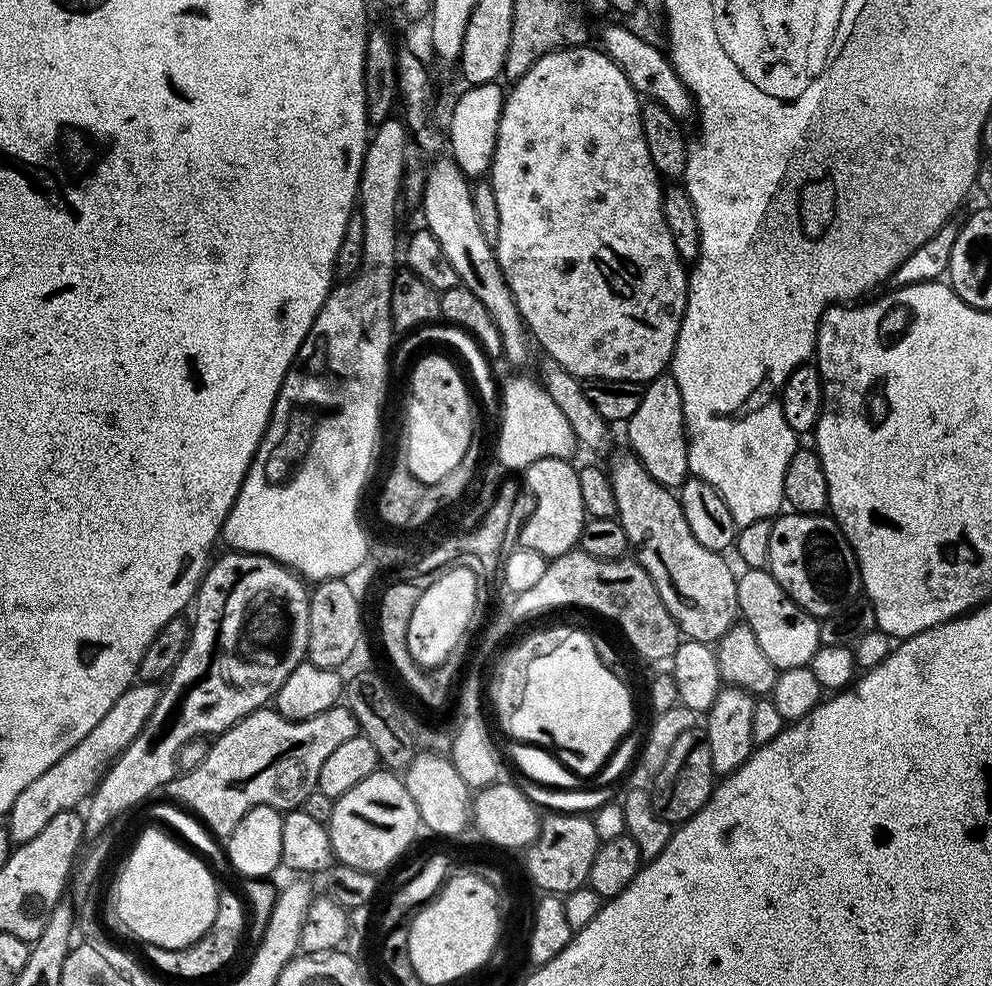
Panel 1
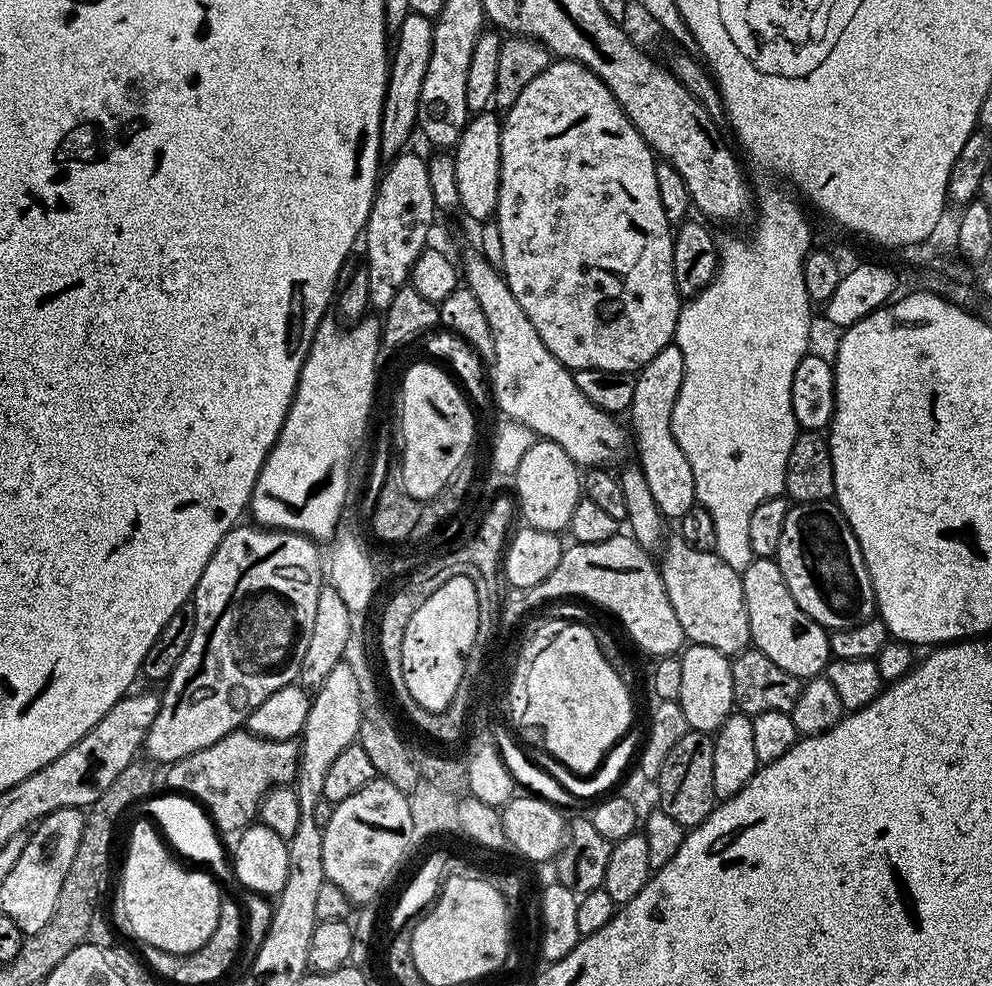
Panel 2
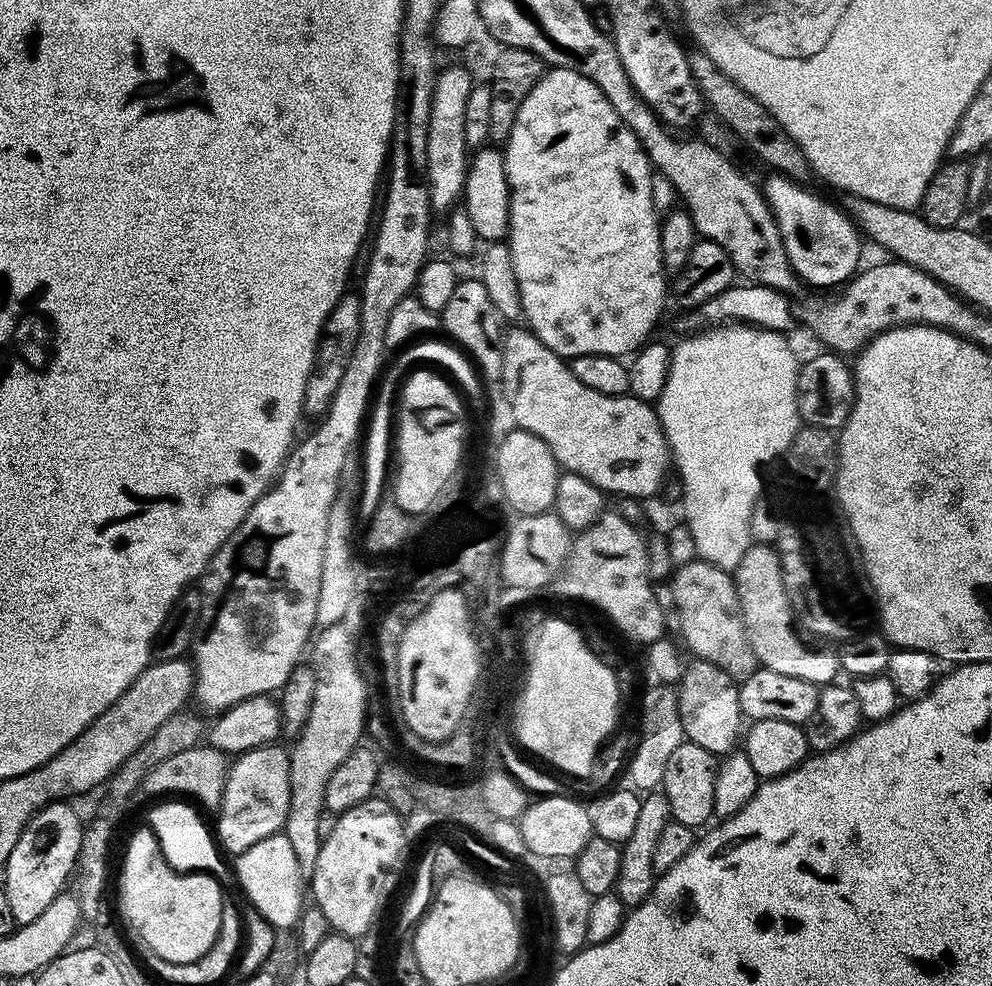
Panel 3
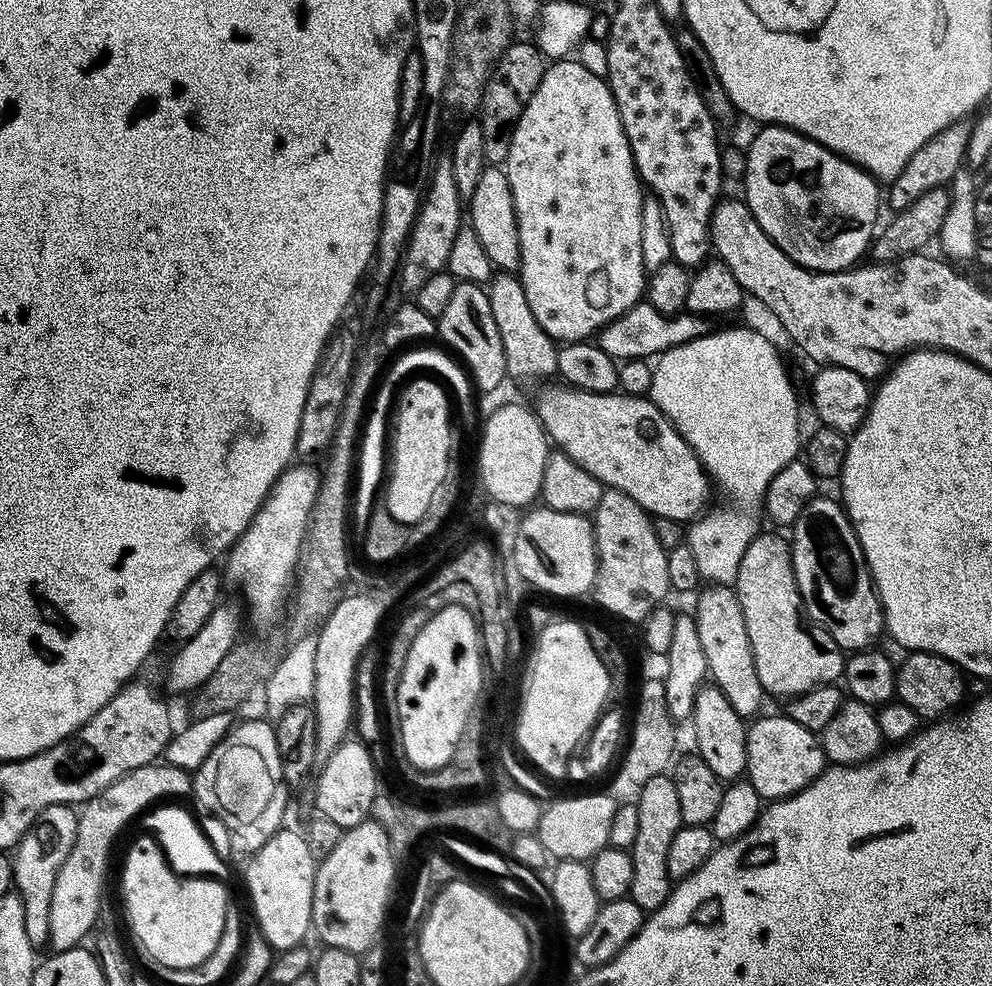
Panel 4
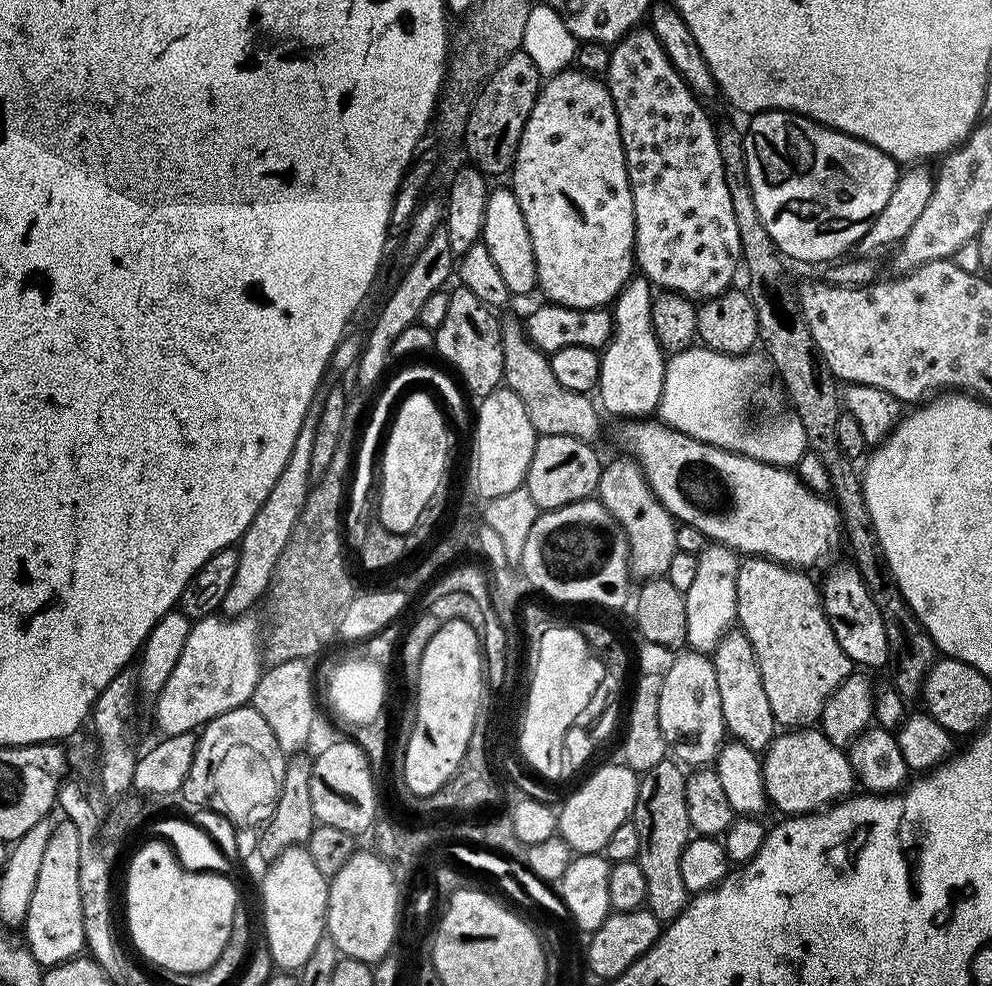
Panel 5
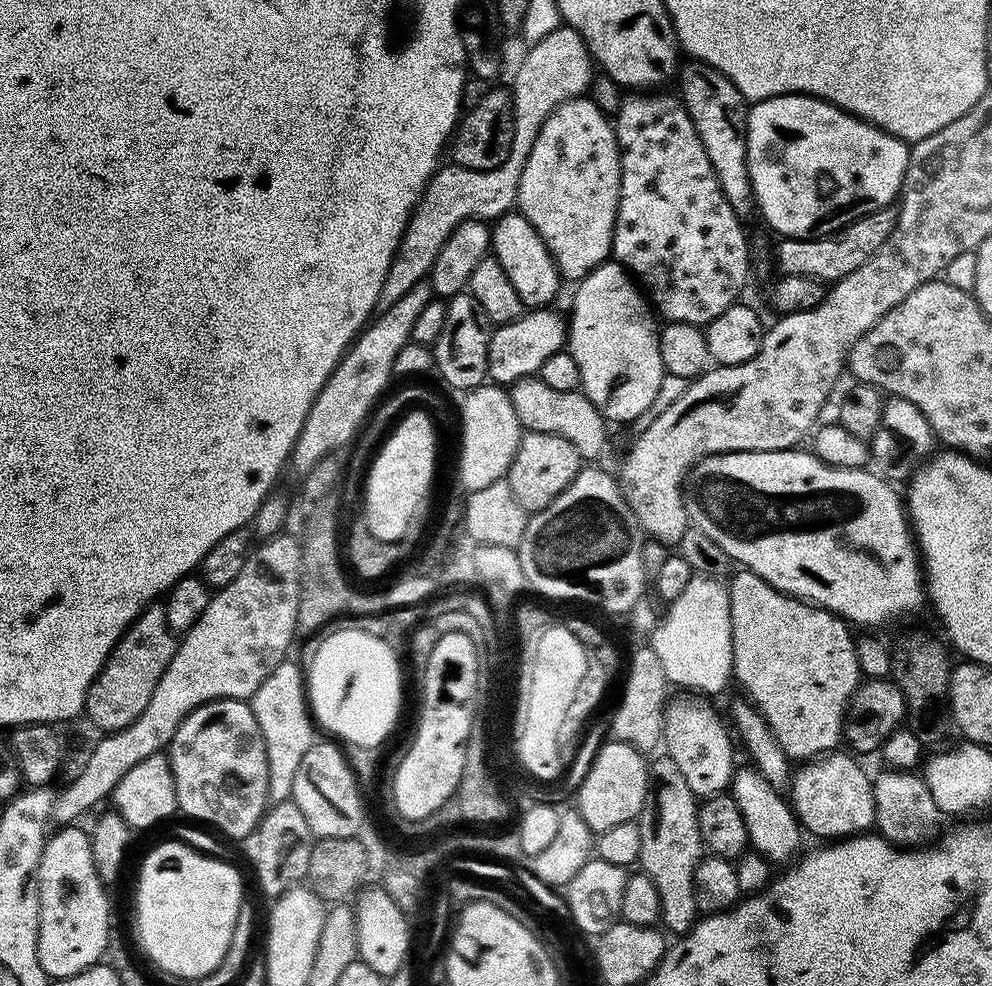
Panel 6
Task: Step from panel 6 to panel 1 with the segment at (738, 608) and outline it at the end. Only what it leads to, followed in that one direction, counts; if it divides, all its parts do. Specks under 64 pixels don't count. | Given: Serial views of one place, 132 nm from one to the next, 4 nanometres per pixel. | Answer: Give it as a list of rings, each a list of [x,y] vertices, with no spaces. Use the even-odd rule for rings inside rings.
[[[744,568],[736,577],[736,589],[739,615],[743,623],[748,624],[750,630],[754,630],[766,658],[774,662],[777,670],[807,668],[821,645],[820,620],[794,603],[790,594],[786,594],[786,590],[778,586],[767,568]]]

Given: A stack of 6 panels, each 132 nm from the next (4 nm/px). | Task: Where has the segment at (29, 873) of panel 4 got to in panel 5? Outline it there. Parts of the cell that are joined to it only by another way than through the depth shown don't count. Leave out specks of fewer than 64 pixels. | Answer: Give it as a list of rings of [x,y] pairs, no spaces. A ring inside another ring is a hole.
[[[67,818],[61,819],[61,824],[57,823],[55,827],[53,827],[52,833],[50,834],[50,842],[46,842],[46,854],[42,854],[42,866],[38,869],[38,883],[34,885],[34,898],[30,898],[30,910],[26,914],[26,918],[22,925],[24,936],[28,939],[28,941],[26,941],[26,947],[28,951],[31,952],[37,964],[44,970],[55,968],[57,964],[64,964],[67,960],[77,959],[77,957],[85,951],[82,894],[80,893],[80,887],[78,886],[78,858],[82,858],[82,846],[78,842],[78,826],[74,826]]]

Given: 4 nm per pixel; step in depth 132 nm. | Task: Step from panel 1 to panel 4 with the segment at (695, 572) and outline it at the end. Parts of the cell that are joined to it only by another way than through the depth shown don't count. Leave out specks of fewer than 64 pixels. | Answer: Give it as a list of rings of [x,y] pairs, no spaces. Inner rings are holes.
[[[708,586],[696,598],[694,617],[702,651],[706,656],[707,675],[711,683],[720,688],[722,694],[726,694],[730,706],[734,706],[740,716],[755,717],[761,711],[760,703],[766,700],[766,693],[762,682],[758,682],[758,670],[754,670],[754,650],[750,650],[746,618],[742,618],[742,606],[735,591],[728,586]]]

